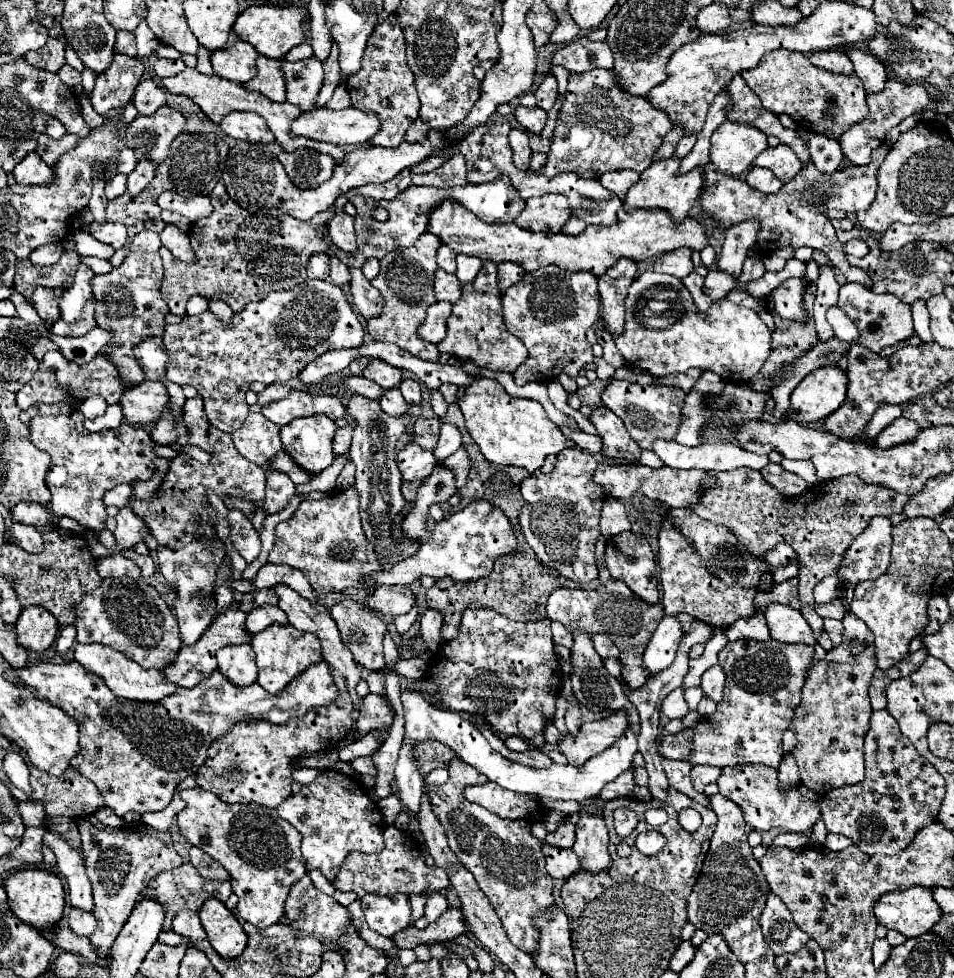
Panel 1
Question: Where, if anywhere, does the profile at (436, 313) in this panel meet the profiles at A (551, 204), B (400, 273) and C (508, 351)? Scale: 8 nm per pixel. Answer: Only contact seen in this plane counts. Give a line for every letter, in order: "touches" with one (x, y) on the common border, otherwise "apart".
A: apart
B: touches (420, 325)
C: touches (445, 325)

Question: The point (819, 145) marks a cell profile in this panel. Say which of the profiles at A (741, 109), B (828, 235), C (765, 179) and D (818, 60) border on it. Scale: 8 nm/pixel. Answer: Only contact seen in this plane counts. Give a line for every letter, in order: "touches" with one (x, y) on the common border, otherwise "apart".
A: touches (807, 151)
B: touches (825, 172)
C: apart
D: apart

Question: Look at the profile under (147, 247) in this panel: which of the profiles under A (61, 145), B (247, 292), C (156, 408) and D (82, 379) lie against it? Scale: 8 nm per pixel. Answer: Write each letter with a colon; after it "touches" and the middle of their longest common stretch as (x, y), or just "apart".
A: apart
B: touches (162, 280)
C: touches (136, 384)
D: touches (116, 369)

